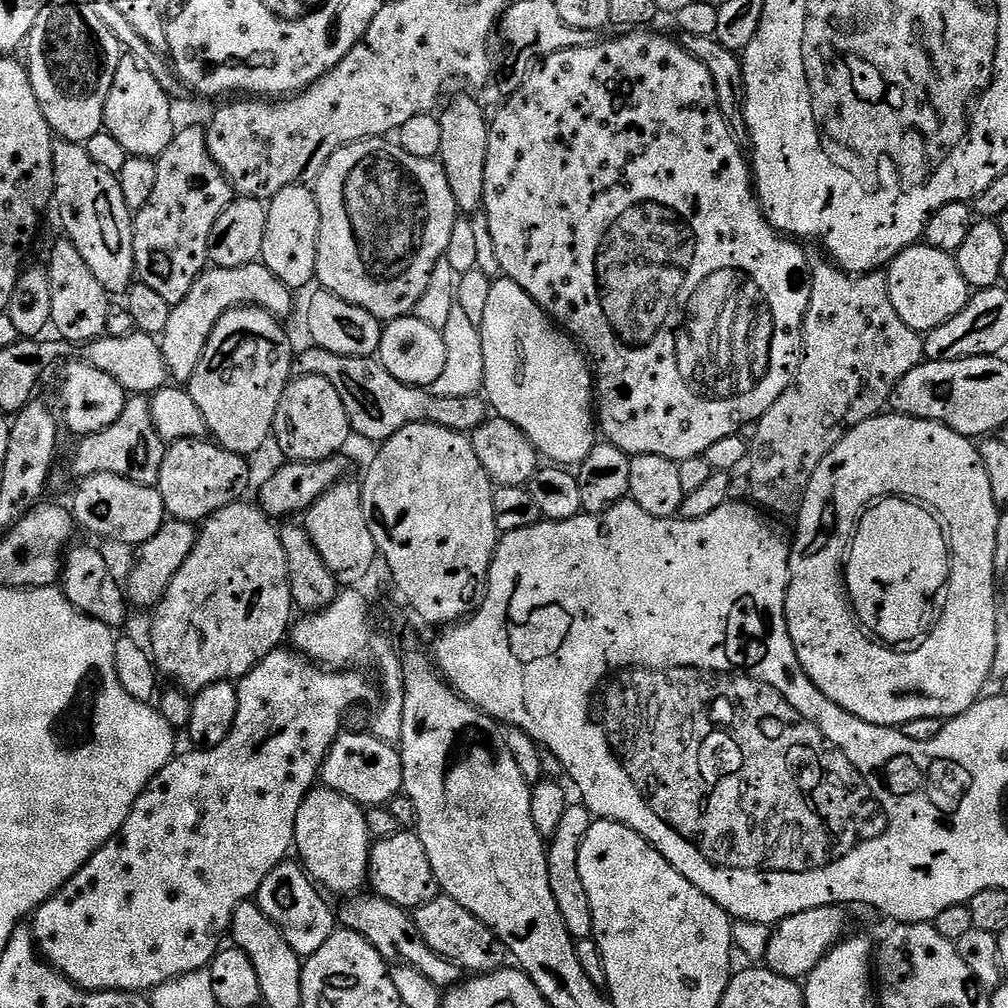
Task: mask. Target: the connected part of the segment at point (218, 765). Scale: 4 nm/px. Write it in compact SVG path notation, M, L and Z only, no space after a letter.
M288 646L275 648L262 662L254 665L245 676L240 677L236 693L240 699L240 713L232 727L232 732L217 748L192 750L189 756L177 755L157 776L150 781L148 789L141 794L138 802L130 810L124 828L119 836L103 844L59 890L40 908L36 909L30 920L36 947L43 959L56 971L61 972L72 984L85 988L88 992L139 992L151 993L168 980L182 974L190 974L207 969L222 947L220 939L229 935L232 915L238 905L251 901L262 886L266 874L289 859L288 851L293 851L296 843L296 819L302 802L320 780L320 767L334 746L337 736L345 727L344 715L355 704L360 704L372 688L360 676L348 676L344 670L325 670L321 665Z

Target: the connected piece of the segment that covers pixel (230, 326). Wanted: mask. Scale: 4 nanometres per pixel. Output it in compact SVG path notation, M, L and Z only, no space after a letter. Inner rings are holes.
M235 308L227 312L214 326L210 342L198 362L198 370L186 382L186 391L194 398L194 406L202 410L211 439L221 448L234 454L249 457L273 435L274 418L278 414L278 402L289 380L294 376L294 351L292 340L284 333L279 319L261 308Z

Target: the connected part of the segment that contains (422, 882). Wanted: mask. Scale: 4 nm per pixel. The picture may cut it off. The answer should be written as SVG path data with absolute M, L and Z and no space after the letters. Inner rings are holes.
M401 830L395 836L373 843L372 853L368 855L368 884L375 895L386 898L398 906L415 910L430 902L438 894L436 875L430 866L430 858L426 858L426 846L422 846L419 836L412 830Z

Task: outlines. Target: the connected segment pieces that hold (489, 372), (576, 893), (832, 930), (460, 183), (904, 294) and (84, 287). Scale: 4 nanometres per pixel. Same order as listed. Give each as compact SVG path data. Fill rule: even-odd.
M507 278L491 281L486 312L479 326L485 380L482 389L487 407L506 422L514 422L545 461L556 466L578 466L598 442L594 415L594 372L579 343L557 324L518 282Z
M569 803L566 814L562 814L562 822L558 822L558 830L554 830L547 845L550 894L554 894L554 902L558 902L562 922L566 922L566 930L575 941L591 940L594 930L594 914L590 914L590 897L586 895L586 886L582 886L582 874L578 874L578 852L582 850L582 842L590 830L593 819L591 810L585 808L583 803Z
M843 907L815 908L802 910L802 914L794 914L781 920L772 928L772 937L766 957L766 967L774 974L782 974L782 978L800 982L812 973L814 966L822 962L822 958L831 948L835 948L845 939L848 928L848 916Z
M460 96L444 113L439 113L438 119L442 126L442 146L440 147L439 161L440 165L444 167L444 173L446 174L446 182L450 182L450 194L454 194L454 202L456 203L457 209L464 214L473 214L481 211L484 206L484 191L486 190L486 154L488 153L488 130L490 127L490 116L489 113L484 113L484 108L475 100L472 96Z
M917 242L902 254L892 259L887 265L886 275L890 286L890 302L894 302L894 310L898 310L898 318L910 326L910 330L927 334L933 332L942 322L950 322L954 314L958 314L968 305L970 289L966 278L962 278L962 270L958 270L955 255L942 250L934 250L929 244Z
M60 238L48 256L46 271L50 278L51 327L56 328L55 335L77 346L83 346L89 340L97 340L99 336L105 335L110 293L104 289L102 282L98 282L98 278L94 278L94 273L90 266L86 266L82 254L78 254L78 246L74 246L67 238Z

